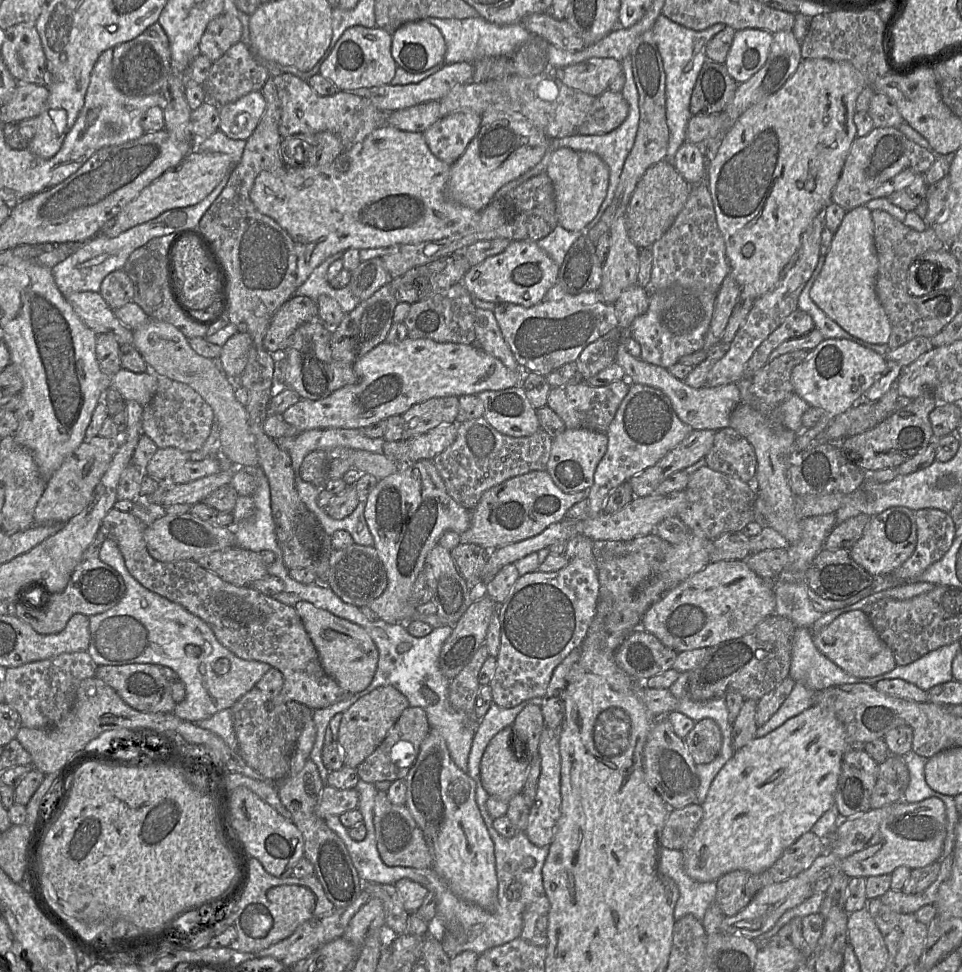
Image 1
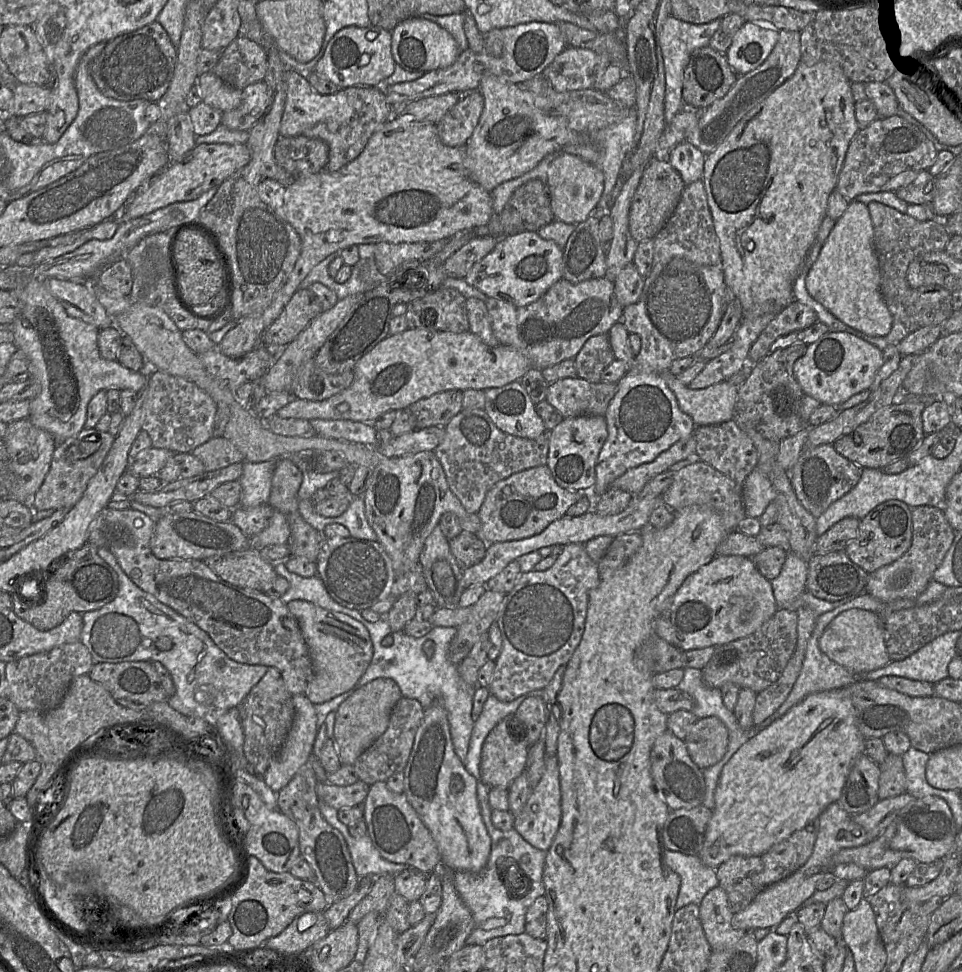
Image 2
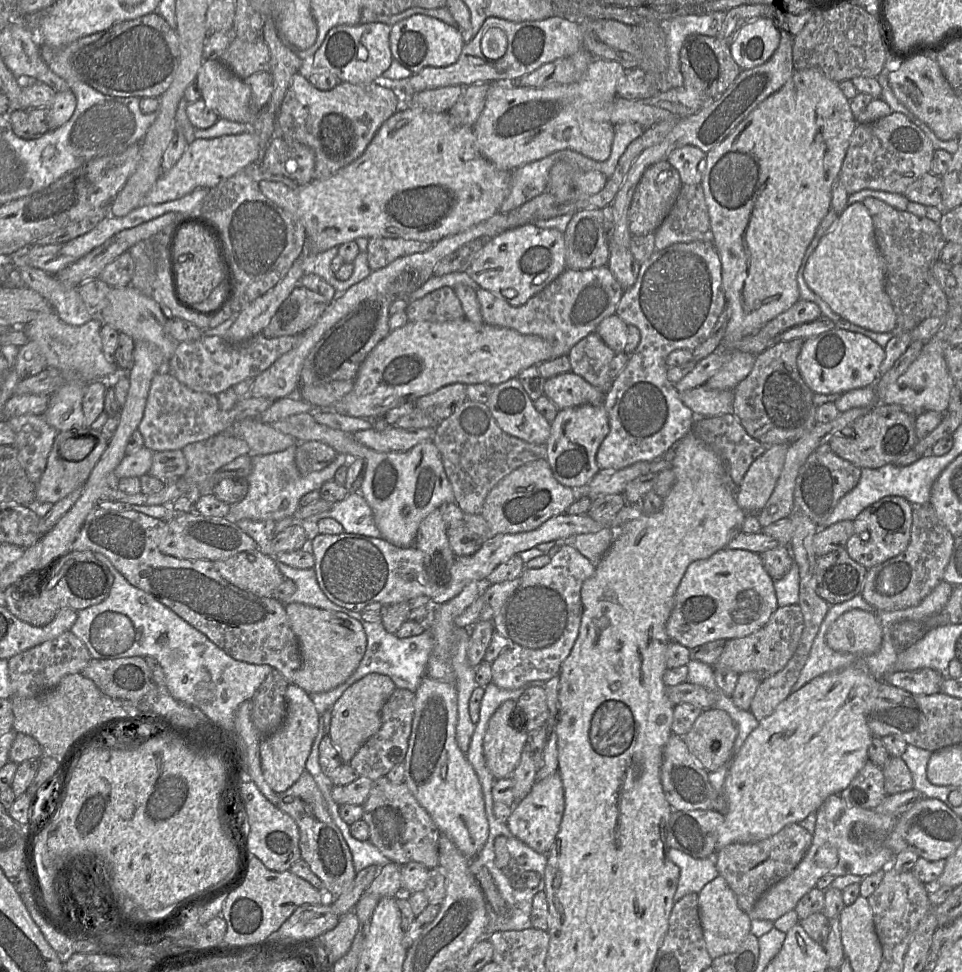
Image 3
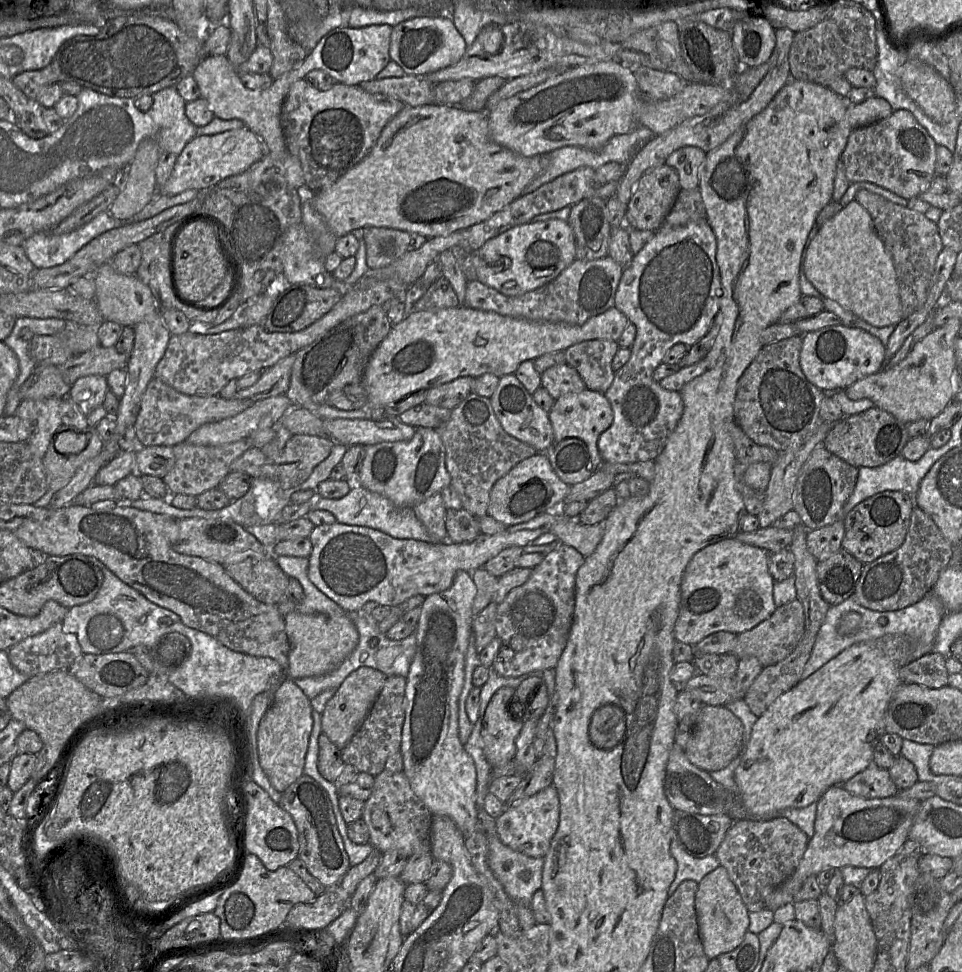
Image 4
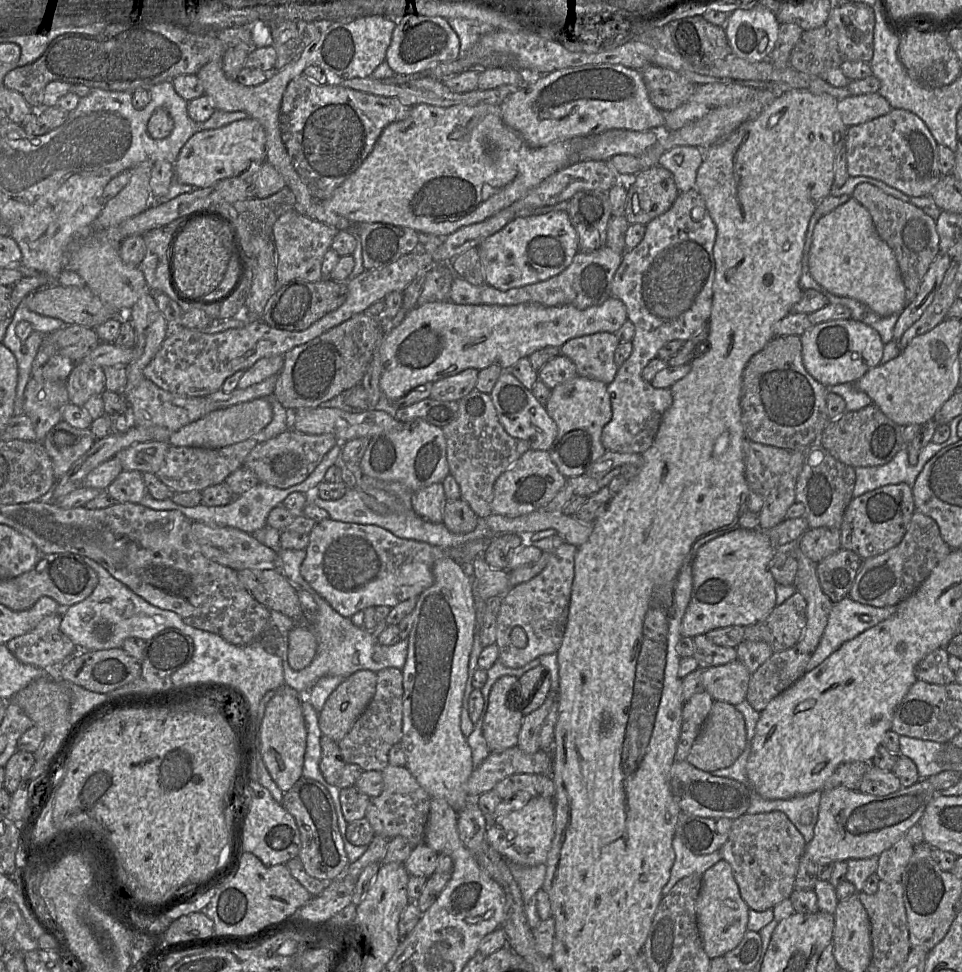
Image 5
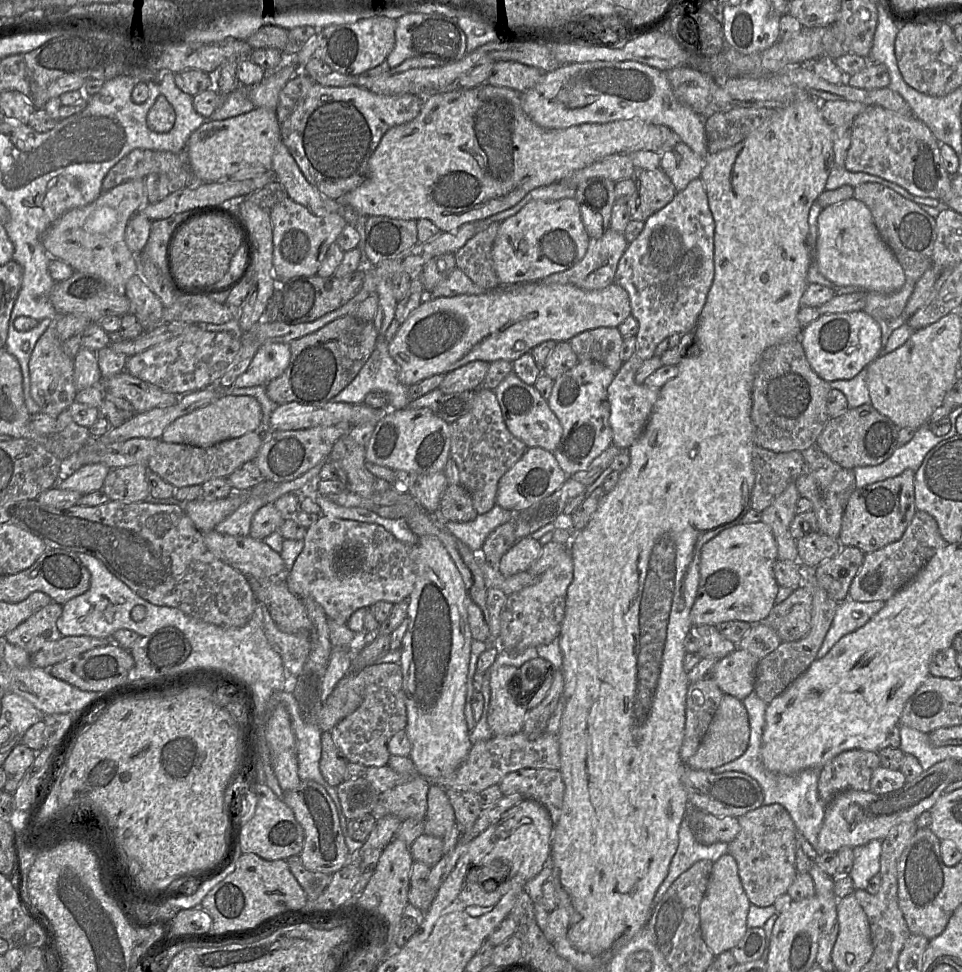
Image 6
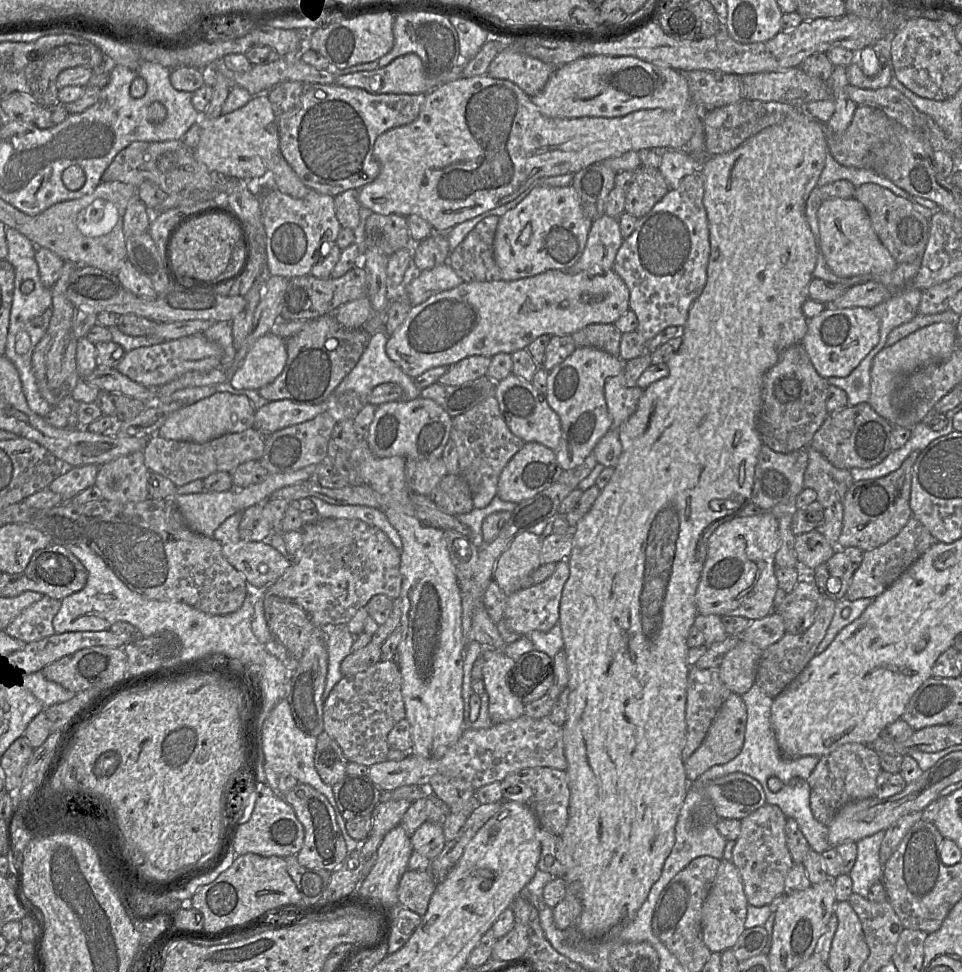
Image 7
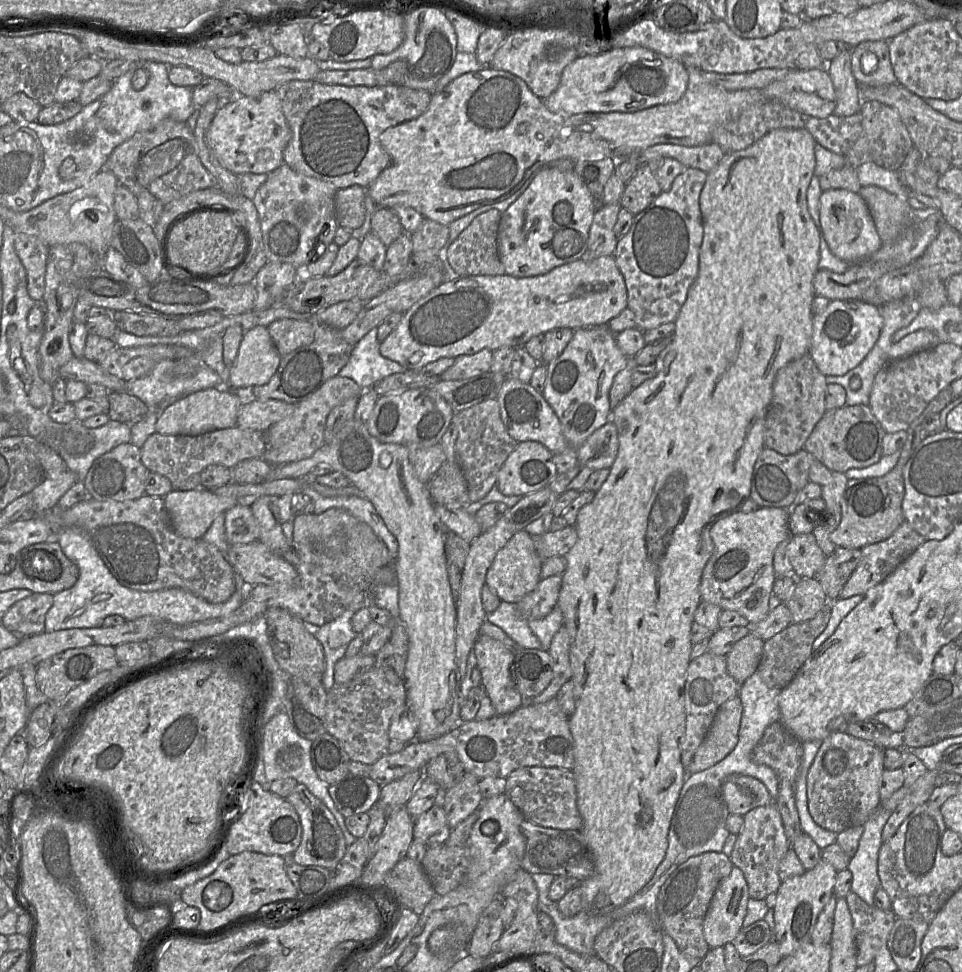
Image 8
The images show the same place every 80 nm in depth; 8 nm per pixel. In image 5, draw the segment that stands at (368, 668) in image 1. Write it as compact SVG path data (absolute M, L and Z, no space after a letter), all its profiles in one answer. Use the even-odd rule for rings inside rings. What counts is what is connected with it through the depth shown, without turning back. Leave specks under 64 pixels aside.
M296 626L288 634L288 663L293 670L306 668L314 659L317 641L305 626Z

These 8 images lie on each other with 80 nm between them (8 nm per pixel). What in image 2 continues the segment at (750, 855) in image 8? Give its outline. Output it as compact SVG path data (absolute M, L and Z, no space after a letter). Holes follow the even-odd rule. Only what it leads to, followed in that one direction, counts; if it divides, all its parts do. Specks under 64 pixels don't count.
M806 827L793 832L787 839L773 845L758 856L734 855L716 869L719 886L726 892L730 909L734 914L744 910L766 887L788 877L811 856L816 841L816 832Z

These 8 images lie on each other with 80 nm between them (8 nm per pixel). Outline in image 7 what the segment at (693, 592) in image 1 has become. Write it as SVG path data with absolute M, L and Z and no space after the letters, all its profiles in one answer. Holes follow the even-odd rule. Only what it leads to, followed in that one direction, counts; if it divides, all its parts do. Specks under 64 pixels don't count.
M770 511L739 516L719 525L708 539L707 557L696 592L698 613L703 615L743 616L757 620L774 610L774 597L778 590L775 576L775 554L780 547L778 520Z

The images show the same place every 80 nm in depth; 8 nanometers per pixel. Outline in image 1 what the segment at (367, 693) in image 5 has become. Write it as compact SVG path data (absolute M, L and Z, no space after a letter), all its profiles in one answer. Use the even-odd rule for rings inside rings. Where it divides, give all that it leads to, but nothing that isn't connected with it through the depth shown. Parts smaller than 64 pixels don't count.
M391 685L377 687L356 700L342 713L336 740L343 754L344 765L357 768L378 747L402 712L409 706L407 698Z

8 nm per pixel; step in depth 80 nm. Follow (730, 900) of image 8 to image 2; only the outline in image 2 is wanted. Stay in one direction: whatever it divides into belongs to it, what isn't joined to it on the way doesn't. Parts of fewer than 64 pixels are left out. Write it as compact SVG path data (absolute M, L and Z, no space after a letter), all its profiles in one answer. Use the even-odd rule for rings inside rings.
M718 885L704 896L700 903L700 921L712 951L733 946L746 932L734 929L726 892Z

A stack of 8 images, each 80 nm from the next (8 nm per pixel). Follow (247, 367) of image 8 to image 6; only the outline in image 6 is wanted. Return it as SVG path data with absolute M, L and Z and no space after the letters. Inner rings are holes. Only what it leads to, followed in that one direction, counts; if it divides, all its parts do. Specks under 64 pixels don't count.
M287 343L261 345L247 370L237 377L233 386L237 388L265 386L286 370L290 355L290 345Z

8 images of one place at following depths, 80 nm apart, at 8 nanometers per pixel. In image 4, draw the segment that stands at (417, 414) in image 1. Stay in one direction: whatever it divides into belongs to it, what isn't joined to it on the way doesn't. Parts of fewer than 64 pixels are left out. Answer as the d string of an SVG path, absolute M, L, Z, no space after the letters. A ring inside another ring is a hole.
M462 376L430 388L427 390L425 403L452 410L471 393L474 379L471 376Z

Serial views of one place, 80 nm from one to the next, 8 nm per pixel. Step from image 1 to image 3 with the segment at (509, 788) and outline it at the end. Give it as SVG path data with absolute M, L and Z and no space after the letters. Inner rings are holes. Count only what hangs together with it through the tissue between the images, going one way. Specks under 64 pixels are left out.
M510 699L503 702L489 719L484 734L483 754L495 780L511 777L529 741L525 725L519 723L520 728L512 728L513 720L519 721L514 718L516 704Z

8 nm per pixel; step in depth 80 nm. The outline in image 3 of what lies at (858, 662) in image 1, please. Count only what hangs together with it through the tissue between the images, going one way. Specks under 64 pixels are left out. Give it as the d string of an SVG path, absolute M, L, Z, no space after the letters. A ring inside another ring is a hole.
M851 609L841 614L826 633L830 648L848 652L859 659L877 652L882 643L882 629L871 613Z

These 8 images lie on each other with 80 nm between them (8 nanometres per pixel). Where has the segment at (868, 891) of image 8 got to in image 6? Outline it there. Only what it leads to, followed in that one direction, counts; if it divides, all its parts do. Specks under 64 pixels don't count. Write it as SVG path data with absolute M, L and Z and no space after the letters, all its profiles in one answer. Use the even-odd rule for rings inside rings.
M879 839L853 848L854 863L849 875L855 890L866 890L870 879L879 874L881 849L882 840Z

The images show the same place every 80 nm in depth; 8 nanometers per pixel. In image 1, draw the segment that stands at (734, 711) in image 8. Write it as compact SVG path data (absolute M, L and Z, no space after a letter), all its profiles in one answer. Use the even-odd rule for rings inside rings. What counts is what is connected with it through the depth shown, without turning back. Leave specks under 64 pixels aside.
M705 718L696 722L684 743L696 765L708 764L721 750L722 733L713 719Z

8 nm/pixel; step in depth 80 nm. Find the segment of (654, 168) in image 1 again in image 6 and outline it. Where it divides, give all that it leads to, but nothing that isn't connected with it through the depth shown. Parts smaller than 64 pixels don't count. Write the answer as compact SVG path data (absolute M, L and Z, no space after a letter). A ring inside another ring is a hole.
M661 168L638 170L634 180L635 191L626 201L632 220L647 220L670 203L677 193Z

